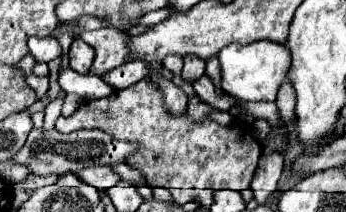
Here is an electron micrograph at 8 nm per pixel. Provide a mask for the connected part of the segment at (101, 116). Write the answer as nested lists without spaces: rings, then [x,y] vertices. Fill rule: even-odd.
[[[151,80],[137,82],[129,88],[119,90],[101,100],[83,102],[71,118],[59,116],[55,128],[59,132],[99,129],[107,134],[110,133],[118,140],[139,142],[141,144],[139,154],[131,156],[127,162],[137,164],[149,184],[163,186],[163,188],[209,188],[209,190],[239,190],[241,192],[251,186],[251,180],[261,157],[261,146],[247,136],[249,134],[250,137],[255,138],[252,126],[248,127],[251,129],[245,129],[245,126],[219,126],[219,124],[211,122],[209,118],[197,124],[197,122],[189,122],[189,118],[185,114],[175,118],[163,108],[163,96],[157,90],[157,84]]]

